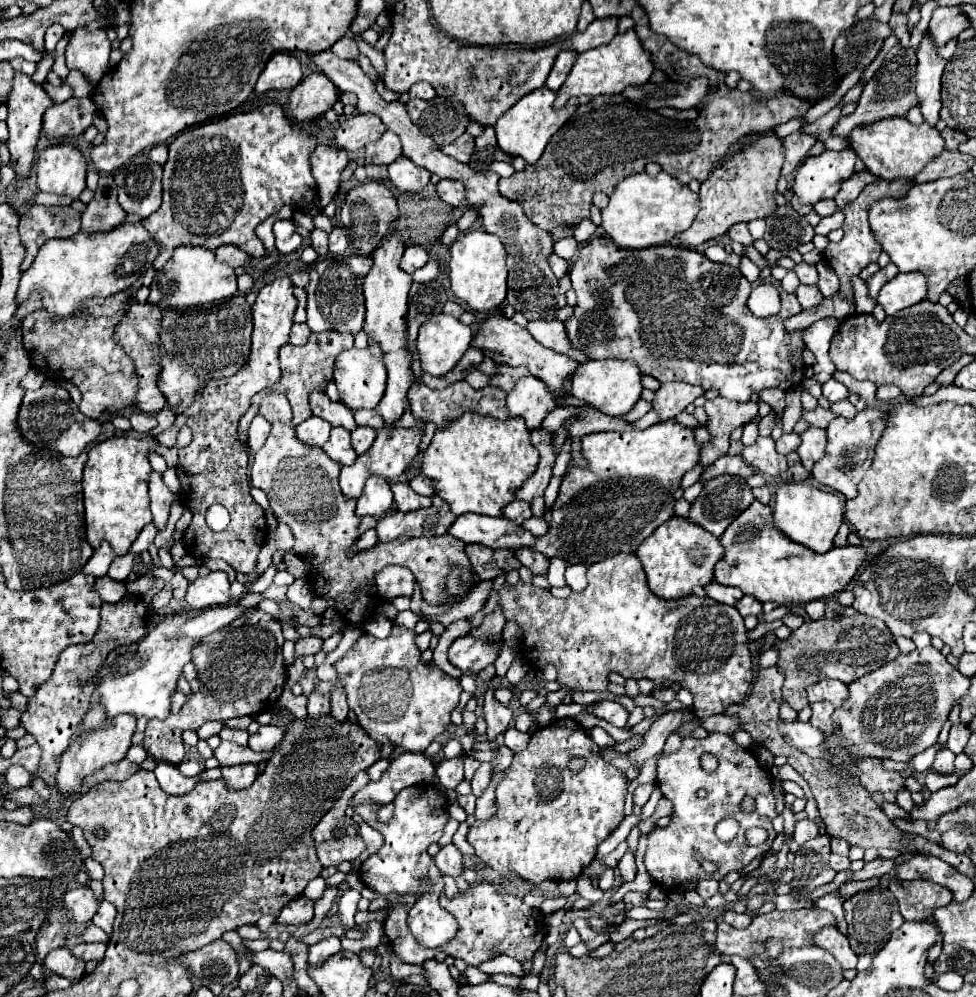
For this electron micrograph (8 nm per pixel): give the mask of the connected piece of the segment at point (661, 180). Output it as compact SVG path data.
M645 171L625 177L615 185L609 197L609 205L603 209L603 231L623 249L645 249L669 243L677 233L691 227L699 211L699 195L689 191L669 173L661 171L657 177L649 177Z

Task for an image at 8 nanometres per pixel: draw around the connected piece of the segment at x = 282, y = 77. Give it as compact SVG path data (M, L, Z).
M275 53L257 79L255 91L265 93L271 89L293 89L303 77L301 63L291 53Z

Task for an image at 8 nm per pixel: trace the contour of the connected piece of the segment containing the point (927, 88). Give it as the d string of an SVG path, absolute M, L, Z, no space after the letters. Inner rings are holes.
M925 35L917 51L917 75L915 75L915 93L919 97L919 109L927 123L935 125L941 111L941 75L945 61L937 55L937 47L931 45Z

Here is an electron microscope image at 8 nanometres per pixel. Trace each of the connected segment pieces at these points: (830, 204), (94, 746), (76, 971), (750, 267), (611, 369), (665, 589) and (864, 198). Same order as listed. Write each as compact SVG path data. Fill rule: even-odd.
M827 199L827 201L819 201L813 205L813 209L821 215L821 217L827 217L827 215L833 215L837 211L837 205L833 199Z
M93 707L93 709L85 715L85 719L83 719L85 727L89 729L89 727L93 725L95 731L93 731L93 735L81 737L79 741L71 743L71 745L65 749L65 753L61 755L59 771L57 771L57 777L55 777L55 789L57 789L57 793L61 793L61 795L73 795L75 791L81 789L85 777L89 777L91 773L103 769L105 765L119 763L119 761L125 757L127 749L131 747L131 737L133 737L133 733L135 733L135 717L131 717L131 715L119 715L119 717L115 719L115 725L113 725L113 727L107 727L107 729L97 727L97 725L101 725L103 719L105 719L105 713L103 713L101 707Z
M53 949L43 963L47 969L51 969L53 973L67 977L67 979L81 979L83 977L83 969L85 969L85 961L79 961L79 957L75 957L69 949Z
M741 257L739 271L741 271L743 277L749 279L749 281L757 281L757 277L759 277L759 267L757 267L749 257Z
M603 359L603 361L587 361L581 363L573 373L573 389L571 395L591 403L595 409L609 415L625 415L639 401L643 391L639 365L635 361L619 361L619 359Z
M671 517L667 525L659 525L643 545L637 549L637 557L647 573L649 589L661 599L681 599L691 595L693 587L705 587L713 581L713 567L723 557L723 547L705 529L693 525L687 517Z
M879 179L879 181L871 183L871 185L867 185L855 201L851 201L849 205L845 205L845 209L843 209L843 213L845 213L845 221L843 221L843 231L845 231L845 235L843 235L843 239L841 239L839 243L829 243L827 249L823 251L825 261L833 267L833 271L837 273L837 277L839 277L839 281L841 281L839 293L843 293L843 299L845 299L845 301L853 301L851 277L859 275L863 267L867 267L869 263L877 261L877 257L879 257L879 253L881 253L881 245L875 241L873 231L869 229L869 219L867 219L867 217L869 217L869 207L871 207L875 201L885 199L885 197L903 199L903 197L907 195L909 187L911 187L911 183L909 183L909 181L903 181L903 179L897 179L897 181L881 181L881 179Z

